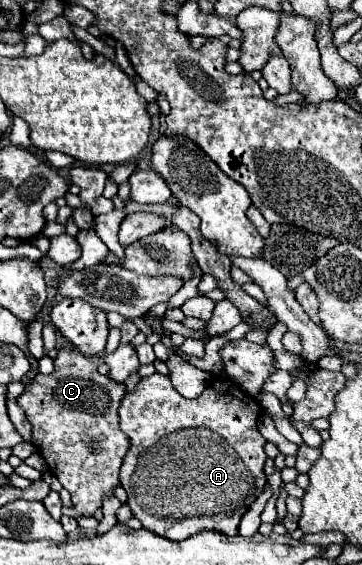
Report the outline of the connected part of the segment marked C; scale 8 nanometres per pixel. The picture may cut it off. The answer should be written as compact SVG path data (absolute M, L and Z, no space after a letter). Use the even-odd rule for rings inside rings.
M59 351L59 357L55 359L55 369L53 369L53 373L49 373L49 375L37 373L37 377L35 377L35 379L25 387L25 391L17 397L17 405L25 411L29 423L33 425L33 443L35 443L37 451L43 455L43 459L45 459L45 463L47 463L47 469L49 469L49 471L61 481L61 485L71 493L73 505L71 505L71 509L65 509L65 515L69 515L69 517L93 517L95 511L99 511L99 509L103 507L105 497L111 497L111 495L113 495L113 489L119 485L119 467L121 467L123 457L125 457L125 453L127 453L127 449L129 449L129 439L125 437L125 433L121 433L119 421L117 421L117 409L119 409L119 405L121 405L123 393L125 393L125 385L117 385L117 383L109 381L109 377L99 375L99 373L97 373L97 365L95 365L93 361L89 361L89 357L83 357L83 355L77 353L77 351Z

